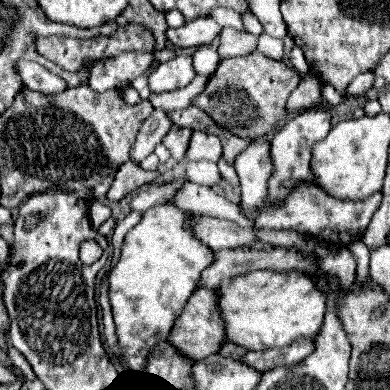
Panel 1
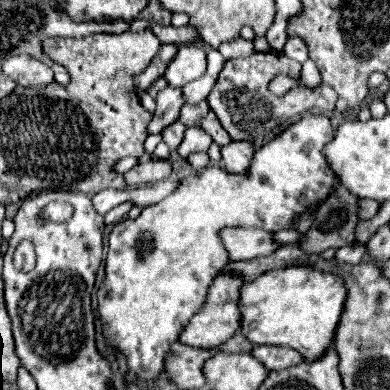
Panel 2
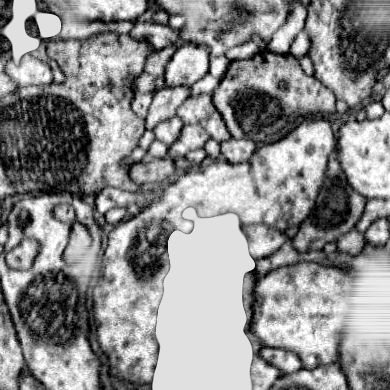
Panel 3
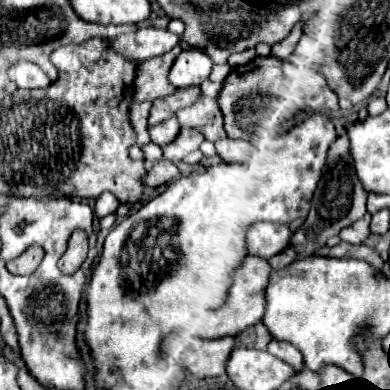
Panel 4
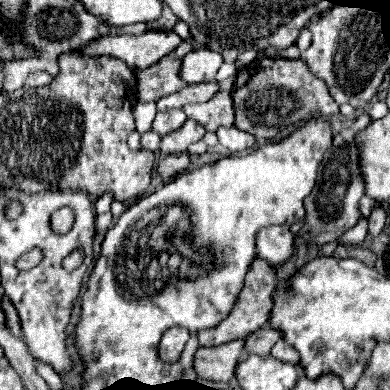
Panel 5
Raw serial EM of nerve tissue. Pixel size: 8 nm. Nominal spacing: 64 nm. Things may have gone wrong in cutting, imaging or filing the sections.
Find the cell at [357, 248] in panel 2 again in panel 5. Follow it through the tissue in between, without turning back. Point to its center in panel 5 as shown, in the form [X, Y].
[358, 233]

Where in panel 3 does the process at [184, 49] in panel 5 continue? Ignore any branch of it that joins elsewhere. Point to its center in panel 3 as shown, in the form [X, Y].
[154, 79]

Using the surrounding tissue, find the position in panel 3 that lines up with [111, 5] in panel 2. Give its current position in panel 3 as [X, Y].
[107, 6]

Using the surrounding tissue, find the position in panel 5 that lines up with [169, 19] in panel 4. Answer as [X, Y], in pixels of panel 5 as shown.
[172, 19]

